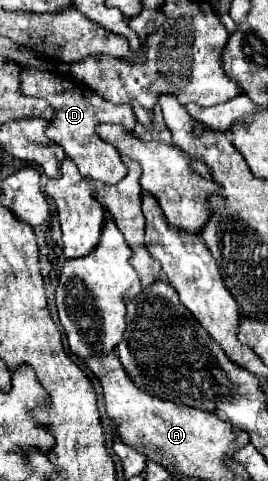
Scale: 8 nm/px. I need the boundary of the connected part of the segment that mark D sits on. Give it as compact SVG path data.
M22 68L20 80L22 80L20 92L24 92L26 96L44 98L52 106L54 116L50 120L50 126L46 128L46 136L52 142L56 142L58 146L62 146L66 156L70 156L76 162L82 176L98 180L102 184L118 184L118 180L122 180L126 176L126 166L122 164L118 150L112 144L104 142L94 132L94 126L106 124L106 122L114 122L120 126L134 126L136 116L134 116L134 110L130 104L122 104L122 106L110 104L110 102L102 100L100 96L94 96L88 88L74 84L72 80L66 80L58 74L34 70L34 68Z

